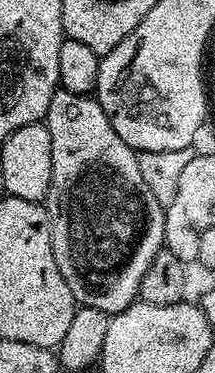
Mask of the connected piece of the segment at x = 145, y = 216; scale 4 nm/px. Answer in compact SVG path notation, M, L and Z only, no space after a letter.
M57 90L50 98L50 110L43 118L50 130L50 186L46 197L48 221L52 227L54 262L66 278L77 305L109 314L126 310L137 303L142 278L150 270L150 262L164 248L165 205L150 194L142 170L138 170L138 153L122 142L110 126L110 118L91 95Z

